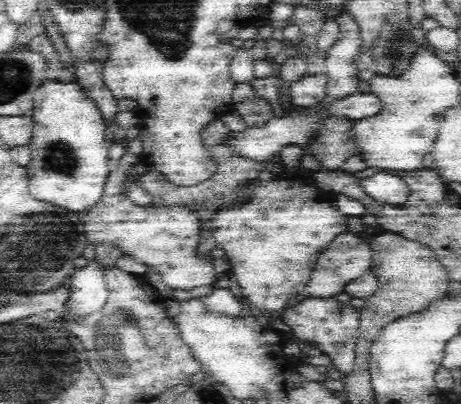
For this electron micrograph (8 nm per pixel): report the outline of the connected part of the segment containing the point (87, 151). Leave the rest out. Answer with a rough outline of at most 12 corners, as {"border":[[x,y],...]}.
{"border":[[82,85],[32,97],[29,194],[71,213],[100,202],[106,121]]}

